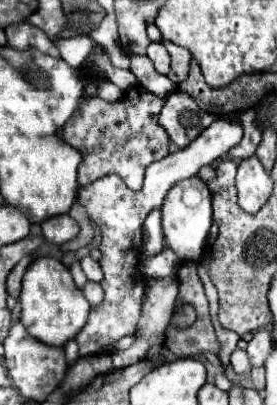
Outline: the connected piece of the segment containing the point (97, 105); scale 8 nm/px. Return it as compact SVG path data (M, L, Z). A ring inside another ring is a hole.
M139 84L131 86L115 104L105 102L99 96L83 96L71 120L63 128L65 142L85 152L85 158L79 166L79 184L87 186L97 178L115 172L131 190L139 190L145 178L145 168L169 154L169 136L159 124L163 102L165 100L161 100L159 96L151 96Z

